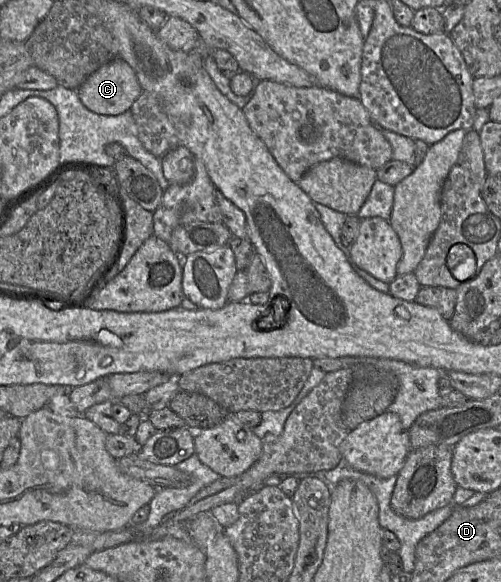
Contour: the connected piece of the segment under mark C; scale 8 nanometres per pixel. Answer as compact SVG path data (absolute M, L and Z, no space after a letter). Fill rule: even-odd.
M119 57L97 69L77 89L86 108L108 116L130 110L142 92L134 70Z

